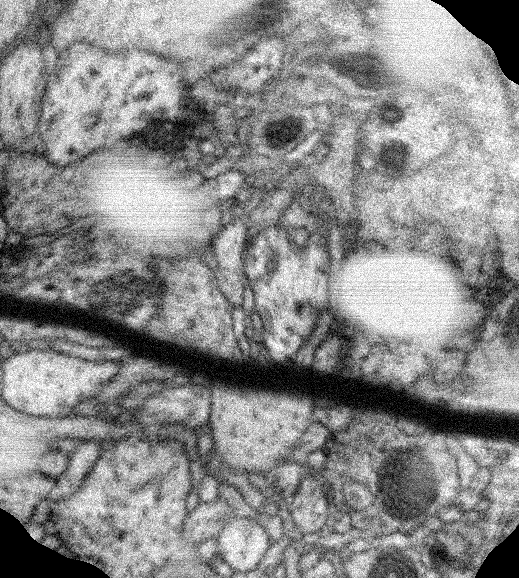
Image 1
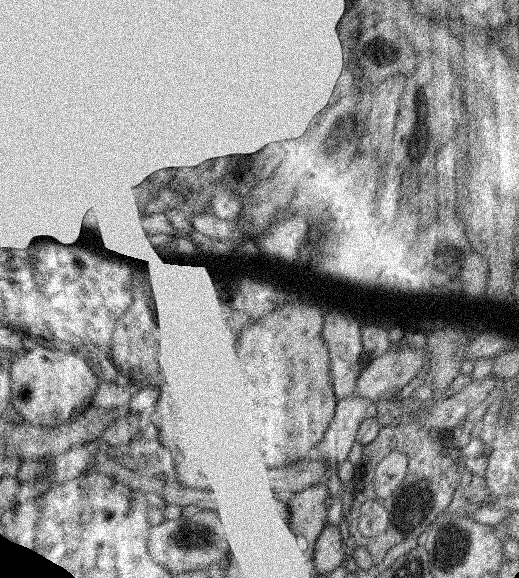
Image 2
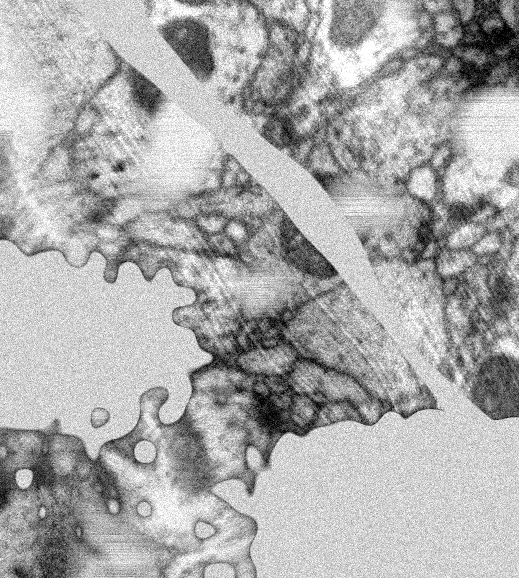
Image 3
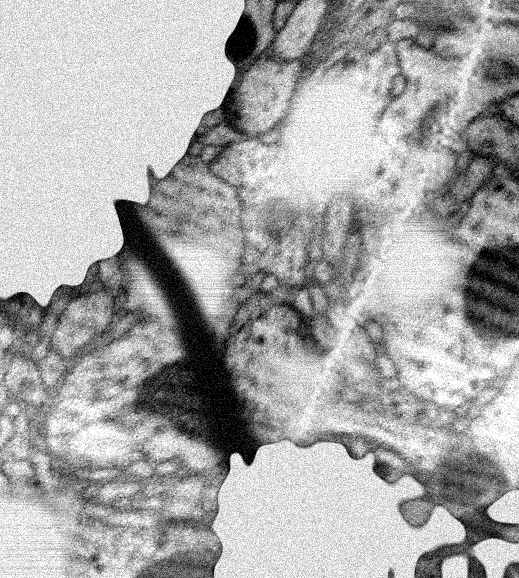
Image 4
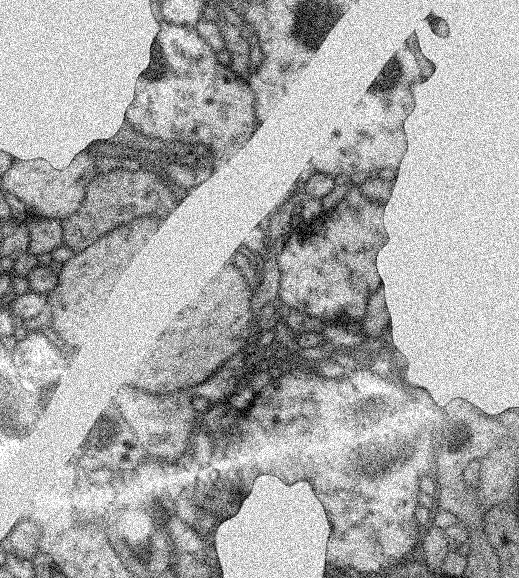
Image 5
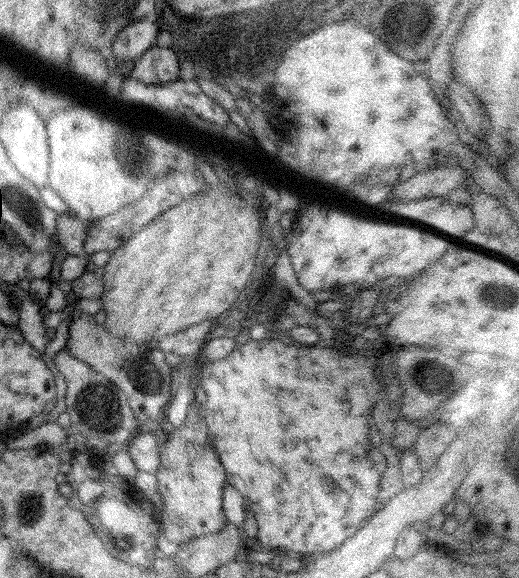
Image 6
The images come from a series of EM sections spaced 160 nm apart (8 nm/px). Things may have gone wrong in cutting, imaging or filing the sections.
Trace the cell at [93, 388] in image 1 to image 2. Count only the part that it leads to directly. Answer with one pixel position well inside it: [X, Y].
[47, 385]

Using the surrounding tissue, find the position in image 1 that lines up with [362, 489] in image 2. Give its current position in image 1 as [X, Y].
[341, 476]

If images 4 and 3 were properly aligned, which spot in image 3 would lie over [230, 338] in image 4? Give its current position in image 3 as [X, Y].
[232, 320]

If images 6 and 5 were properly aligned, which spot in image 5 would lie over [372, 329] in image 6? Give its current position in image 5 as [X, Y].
[381, 366]

